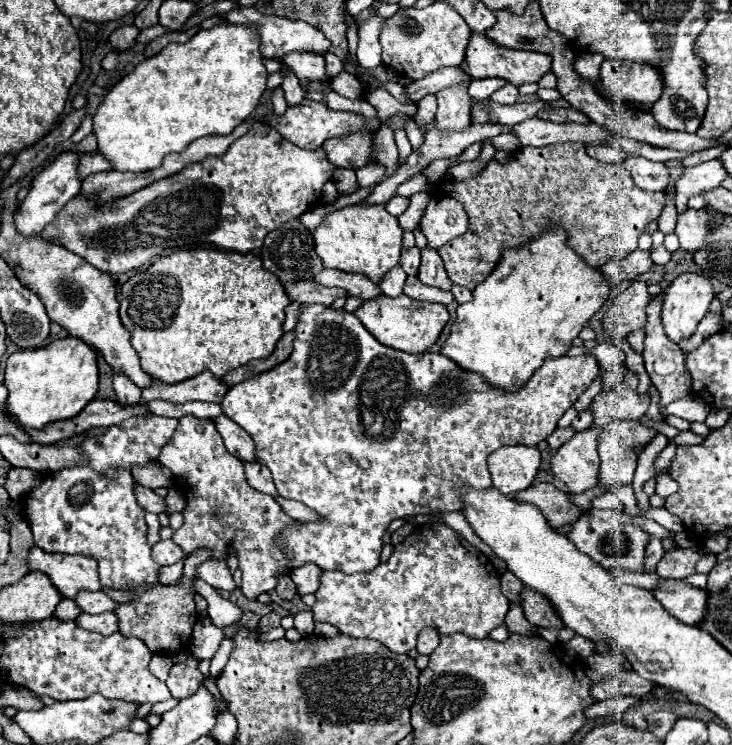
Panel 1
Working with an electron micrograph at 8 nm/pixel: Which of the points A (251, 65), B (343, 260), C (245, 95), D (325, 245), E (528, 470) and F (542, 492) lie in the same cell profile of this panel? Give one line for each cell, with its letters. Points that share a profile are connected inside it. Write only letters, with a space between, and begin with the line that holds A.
A C
B D
E
F

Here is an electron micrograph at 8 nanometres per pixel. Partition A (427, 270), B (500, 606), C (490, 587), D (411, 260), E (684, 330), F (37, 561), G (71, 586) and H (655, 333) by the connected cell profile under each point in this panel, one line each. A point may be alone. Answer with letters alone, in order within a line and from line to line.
A
B C
D
E
F G
H

